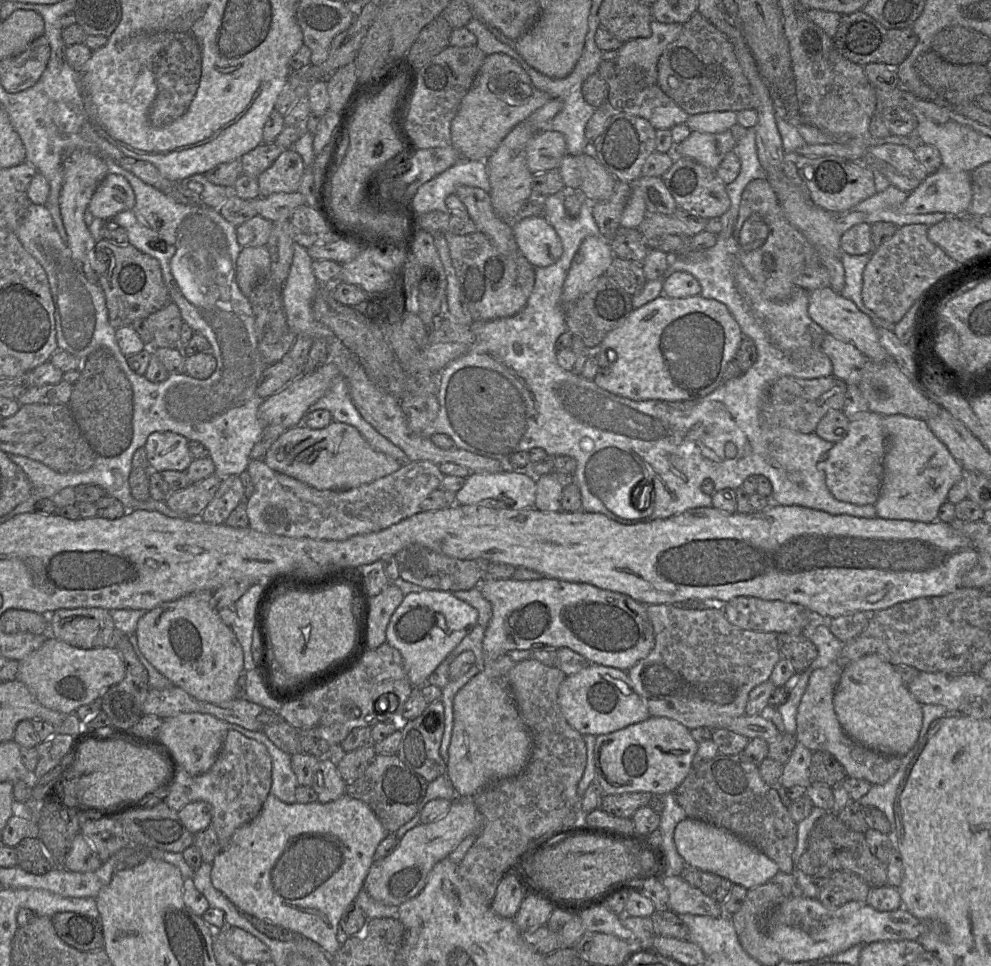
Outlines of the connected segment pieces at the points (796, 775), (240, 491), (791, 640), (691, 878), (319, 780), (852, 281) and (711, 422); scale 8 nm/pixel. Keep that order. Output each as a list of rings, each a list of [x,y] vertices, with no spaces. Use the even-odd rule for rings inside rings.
[[[796,742],[793,752],[788,761],[783,764],[783,771],[779,785],[784,788],[794,785],[807,787],[809,780],[809,765],[813,751],[806,748],[802,743]]]
[[[238,475],[222,479],[212,501],[201,513],[201,521],[208,524],[224,524],[230,513],[244,501],[244,487]]]
[[[779,633],[777,635],[779,652],[796,674],[804,672],[816,659],[816,646],[802,633]]]
[[[686,865],[679,875],[720,904],[725,901],[733,886],[727,878],[689,865]]]
[[[319,759],[315,766],[312,788],[320,803],[334,801],[345,794],[346,783],[337,766],[328,759]]]
[[[875,249],[863,255],[849,255],[846,253],[839,255],[839,259],[845,271],[845,286],[840,292],[840,295],[854,302],[862,313],[872,319],[876,328],[885,328],[889,331],[893,331],[895,324],[887,322],[875,315],[871,310],[865,307],[862,300],[863,271],[874,251]]]
[[[755,127],[747,128],[745,136],[737,142],[733,151],[741,161],[741,169],[738,177],[726,185],[731,205],[720,217],[722,230],[717,234],[716,244],[705,250],[703,261],[688,261],[680,254],[672,255],[664,276],[647,280],[642,289],[633,295],[632,306],[633,309],[640,308],[661,296],[664,281],[674,272],[692,274],[701,285],[700,295],[723,303],[739,324],[743,335],[753,340],[757,349],[757,360],[749,370],[738,378],[723,382],[703,398],[671,402],[633,401],[603,390],[594,381],[561,368],[557,362],[556,341],[567,331],[566,307],[561,300],[563,285],[582,241],[589,236],[602,236],[592,214],[593,202],[581,189],[565,186],[558,193],[544,198],[545,218],[556,230],[563,246],[561,257],[550,266],[535,268],[533,291],[518,314],[490,321],[474,321],[471,324],[474,342],[465,354],[441,371],[437,394],[438,415],[424,431],[424,435],[430,437],[433,434],[446,434],[459,449],[501,461],[504,471],[516,471],[507,461],[516,452],[541,448],[547,455],[570,456],[577,463],[574,474],[582,495],[581,510],[604,514],[623,525],[667,519],[689,509],[712,507],[712,496],[701,490],[705,479],[711,480],[715,492],[718,492],[726,488],[738,489],[751,475],[762,475],[770,480],[770,500],[773,504],[803,506],[832,515],[877,517],[874,505],[855,505],[839,501],[828,489],[825,464],[833,443],[815,433],[802,434],[764,421],[764,396],[773,382],[785,376],[799,379],[829,377],[833,373],[833,367],[830,359],[821,350],[826,332],[808,314],[810,291],[796,288],[792,297],[786,301],[769,300],[739,259],[734,231],[742,193],[749,182],[766,179],[767,174],[758,160]],[[571,194],[579,194],[584,200],[576,217],[571,217],[564,205],[564,198]]]

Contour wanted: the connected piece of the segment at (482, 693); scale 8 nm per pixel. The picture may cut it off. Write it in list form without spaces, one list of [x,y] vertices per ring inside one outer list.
[[[479,671],[455,695],[454,726],[448,749],[447,775],[460,797],[473,797],[494,779],[514,777],[527,765],[532,753],[532,738],[502,678],[490,678]]]

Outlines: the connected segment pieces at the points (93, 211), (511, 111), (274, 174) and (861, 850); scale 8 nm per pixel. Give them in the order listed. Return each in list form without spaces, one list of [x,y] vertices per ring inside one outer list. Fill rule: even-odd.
[[[108,174],[94,193],[88,212],[94,218],[108,220],[134,206],[135,193],[127,179],[119,174]]]
[[[505,54],[485,57],[451,124],[451,144],[462,158],[487,160],[508,133],[552,97],[532,83],[527,72]]]
[[[292,148],[285,149],[273,164],[257,177],[260,197],[298,191],[305,170],[302,157]]]
[[[826,811],[815,821],[807,837],[807,849],[817,855],[822,866],[833,871],[853,872],[871,888],[887,885],[887,864],[872,854],[863,832],[848,828],[833,811]]]

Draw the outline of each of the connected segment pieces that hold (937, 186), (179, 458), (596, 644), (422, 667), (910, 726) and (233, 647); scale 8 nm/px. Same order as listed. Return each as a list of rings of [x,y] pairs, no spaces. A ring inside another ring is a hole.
[[[942,167],[928,174],[924,181],[899,206],[899,213],[943,213],[947,216],[966,214],[972,201],[969,172],[956,172]]]
[[[175,432],[151,433],[144,445],[150,471],[186,471],[194,460],[188,448],[189,440]]]
[[[554,578],[483,581],[478,588],[492,607],[482,642],[484,665],[512,650],[569,648],[591,663],[628,671],[654,647],[647,606],[628,595]]]
[[[423,590],[409,593],[394,611],[386,629],[386,643],[397,649],[404,663],[407,680],[413,687],[422,687],[430,674],[448,654],[468,635],[478,623],[478,611],[470,604],[456,598],[450,591]]]
[[[877,654],[845,662],[833,704],[844,732],[868,749],[903,757],[916,744],[922,726],[922,704],[909,692],[894,665]]]
[[[198,591],[147,611],[138,620],[135,635],[144,657],[174,686],[182,688],[198,700],[220,703],[236,698],[237,681],[246,671],[239,641],[234,632],[221,620],[218,610],[213,607],[213,592]]]

